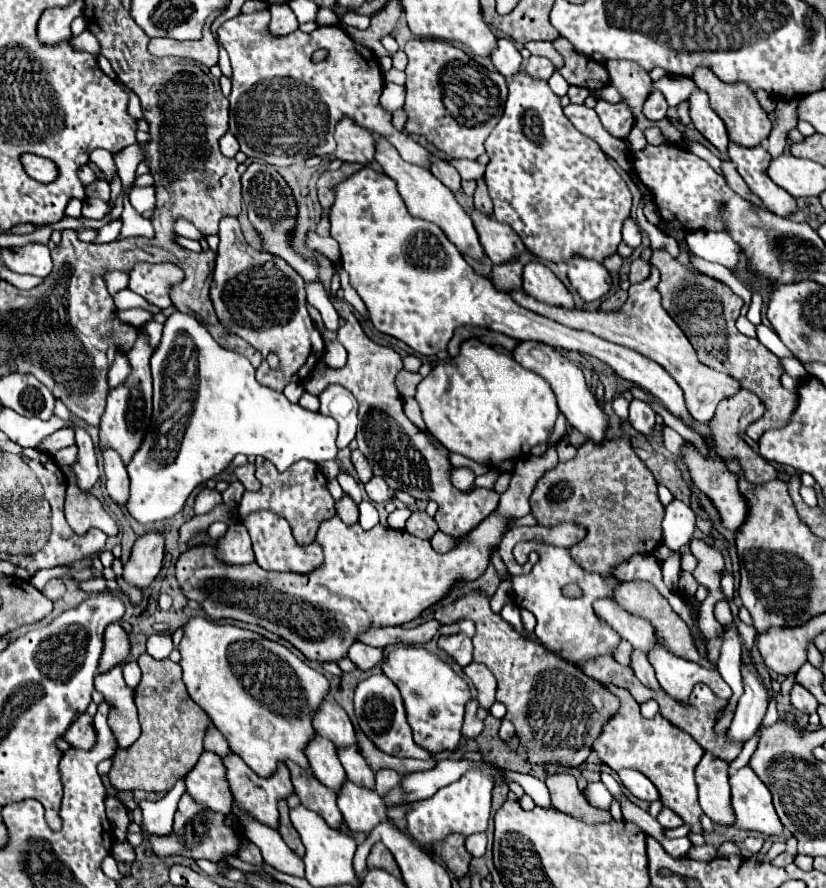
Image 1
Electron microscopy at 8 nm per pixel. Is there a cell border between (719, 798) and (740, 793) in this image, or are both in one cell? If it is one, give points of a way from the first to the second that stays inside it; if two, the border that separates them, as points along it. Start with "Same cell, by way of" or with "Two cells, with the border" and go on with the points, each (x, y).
Two cells, with the border (728, 775), (729, 785), (731, 788), (730, 800), (732, 816), (735, 816), (735, 820), (732, 822), (732, 826)

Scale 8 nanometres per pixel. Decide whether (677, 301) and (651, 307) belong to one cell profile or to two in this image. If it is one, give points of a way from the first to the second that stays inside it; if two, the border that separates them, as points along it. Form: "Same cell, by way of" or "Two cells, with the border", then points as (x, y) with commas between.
Two cells, with the border (654, 266), (659, 269), (661, 274), (661, 281), (657, 285), (657, 291), (661, 294), (662, 306), (675, 320), (675, 323), (679, 325), (688, 340)

